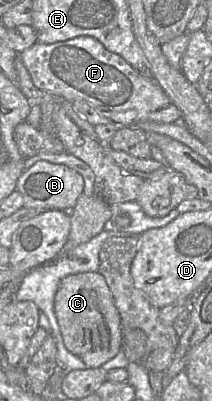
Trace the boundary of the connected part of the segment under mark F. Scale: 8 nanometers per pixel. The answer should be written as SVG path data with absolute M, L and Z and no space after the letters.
M78 36L51 44L36 42L18 56L35 87L71 103L84 100L117 126L134 126L147 121L181 123L180 110L151 76L141 74L94 37Z

